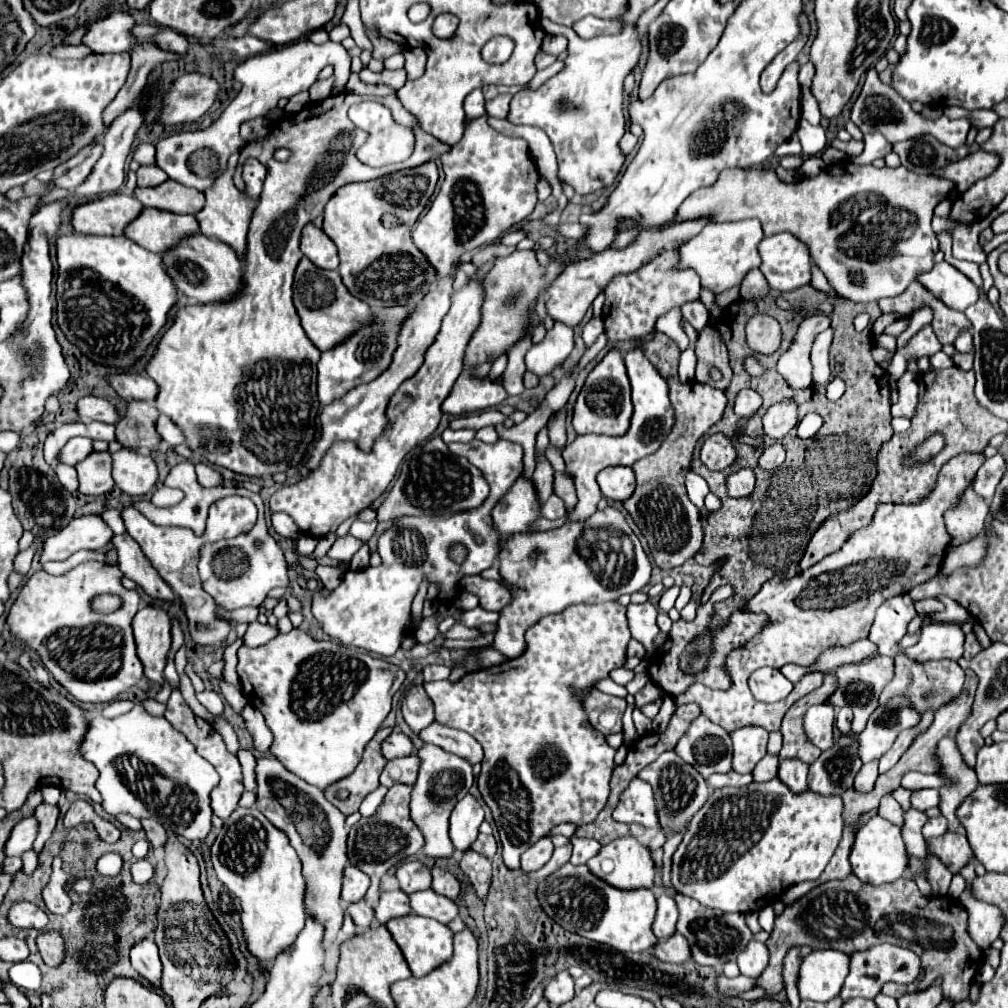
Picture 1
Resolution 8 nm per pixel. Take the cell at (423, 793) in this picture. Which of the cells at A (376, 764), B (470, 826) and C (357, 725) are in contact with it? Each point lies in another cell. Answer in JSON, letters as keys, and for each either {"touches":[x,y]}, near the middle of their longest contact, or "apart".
{"A":"apart","B":{"touches":[448,824]},"C":"apart"}

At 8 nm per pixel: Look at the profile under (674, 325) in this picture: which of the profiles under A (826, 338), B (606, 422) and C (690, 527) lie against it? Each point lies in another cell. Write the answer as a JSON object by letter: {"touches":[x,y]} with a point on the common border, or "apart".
{"A":"apart","B":"apart","C":{"touches":[670,338]}}

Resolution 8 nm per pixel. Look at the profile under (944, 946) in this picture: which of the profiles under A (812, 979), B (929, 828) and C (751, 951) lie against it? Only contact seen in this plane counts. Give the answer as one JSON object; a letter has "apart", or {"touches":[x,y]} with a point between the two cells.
{"A":{"touches":[832,949]},"B":"apart","C":{"touches":[768,959]}}

